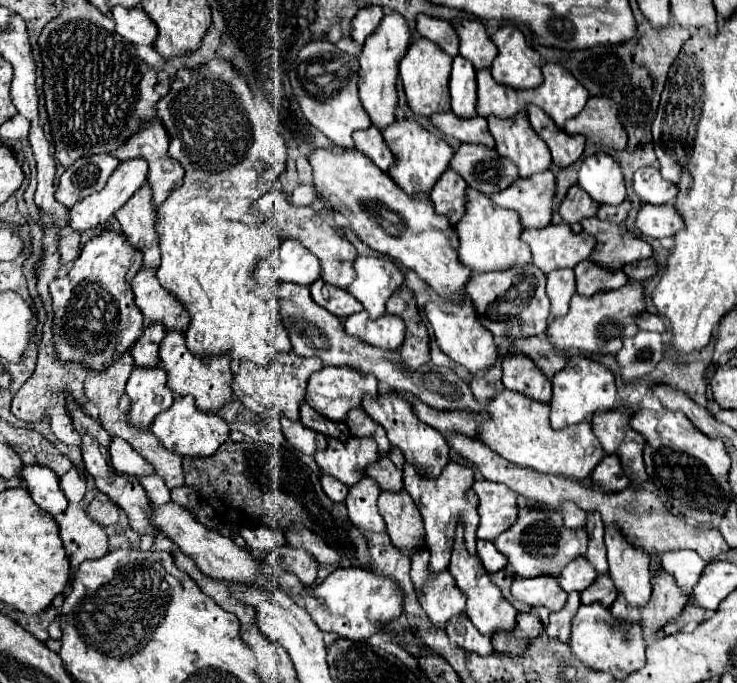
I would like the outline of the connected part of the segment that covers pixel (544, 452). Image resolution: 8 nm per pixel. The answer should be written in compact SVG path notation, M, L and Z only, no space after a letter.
M503 390L489 402L487 410L491 414L491 420L479 426L479 440L515 464L529 466L541 474L583 480L605 456L603 446L591 430L591 422L579 422L561 430L553 430L549 424L547 402L537 402L525 394Z

